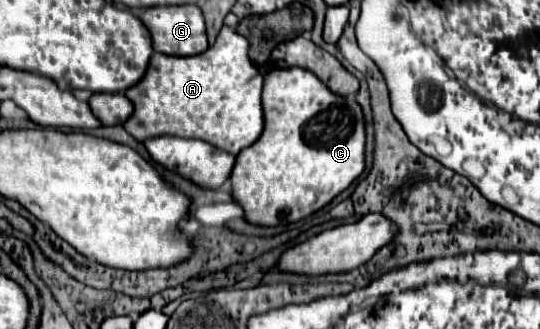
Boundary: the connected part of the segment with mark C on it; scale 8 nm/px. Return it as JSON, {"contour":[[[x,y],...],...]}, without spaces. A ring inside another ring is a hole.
{"contour":[[[290,67],[290,69],[274,69],[274,71],[266,71],[264,73],[264,93],[262,93],[262,107],[264,107],[264,131],[260,135],[260,139],[242,149],[242,153],[238,153],[236,157],[236,165],[232,169],[232,195],[234,199],[244,207],[244,217],[250,223],[256,225],[278,225],[278,223],[294,223],[300,221],[308,215],[312,215],[314,211],[322,209],[324,205],[328,205],[338,193],[342,193],[344,189],[348,189],[366,169],[366,125],[364,125],[364,111],[358,105],[356,97],[338,97],[336,93],[330,93],[330,89],[326,89],[326,85],[322,85],[322,81],[318,81],[318,77],[302,67]]]}

